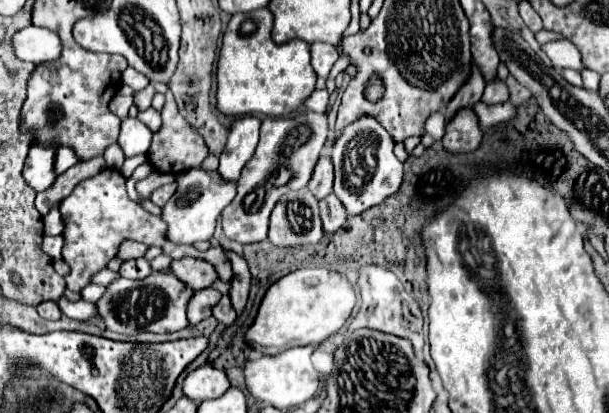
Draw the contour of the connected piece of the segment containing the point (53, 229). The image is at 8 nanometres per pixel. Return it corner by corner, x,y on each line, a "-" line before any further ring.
59,203
54,205
50,212
43,217
45,235
61,235
63,220
59,212

